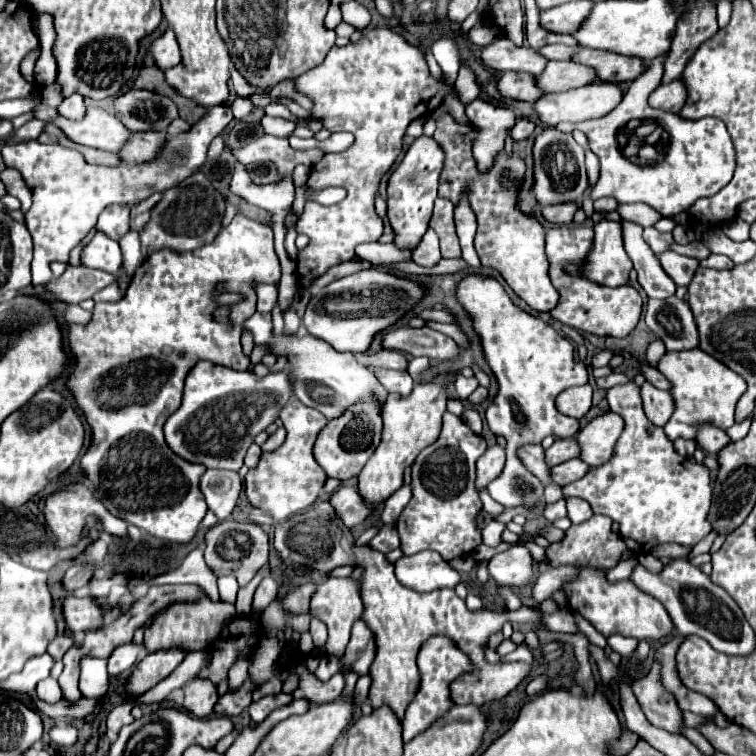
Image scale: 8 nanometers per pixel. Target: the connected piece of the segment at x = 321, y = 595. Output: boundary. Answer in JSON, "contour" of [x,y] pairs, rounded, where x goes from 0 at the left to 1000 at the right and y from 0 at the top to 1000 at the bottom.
{"contour":[[[433,763],[425,771],[419,771],[419,776],[411,787],[411,795],[409,795],[409,811],[411,811],[411,816],[425,819],[435,832],[435,845],[430,851],[433,866],[443,866],[443,869],[454,866],[459,848],[462,848],[464,827],[478,816],[478,808],[480,808],[480,798],[478,798],[472,776],[464,776],[464,766]]]}

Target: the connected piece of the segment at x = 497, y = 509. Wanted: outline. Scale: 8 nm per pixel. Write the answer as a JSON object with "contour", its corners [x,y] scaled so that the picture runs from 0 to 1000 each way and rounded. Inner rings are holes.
{"contour":[[[644,649],[636,652],[636,663],[639,663],[639,676],[644,676],[649,684],[657,684],[657,681],[665,676],[665,671],[663,671],[660,665],[655,665],[655,663],[647,657]]]}

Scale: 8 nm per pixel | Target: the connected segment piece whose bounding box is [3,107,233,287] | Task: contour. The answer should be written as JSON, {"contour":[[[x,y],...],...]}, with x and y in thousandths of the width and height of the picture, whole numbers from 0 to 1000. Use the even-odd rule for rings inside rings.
{"contour":[[[279,142],[250,173],[224,179],[208,200],[205,210],[179,218],[120,218],[104,200],[81,192],[54,192],[49,187],[4,194],[4,210],[9,221],[28,229],[30,239],[44,255],[44,271],[33,282],[34,299],[44,313],[41,377],[60,377],[67,372],[65,348],[91,348],[91,335],[102,327],[115,308],[126,300],[131,282],[149,269],[163,269],[179,276],[187,266],[197,263],[208,253],[221,253],[239,245],[247,234],[263,226],[274,210],[279,187],[308,160],[306,142]]]}

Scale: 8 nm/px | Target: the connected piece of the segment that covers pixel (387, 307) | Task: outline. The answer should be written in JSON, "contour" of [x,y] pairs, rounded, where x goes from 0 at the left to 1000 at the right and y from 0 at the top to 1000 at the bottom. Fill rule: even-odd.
{"contour":[[[491,353],[462,366],[446,369],[430,382],[419,385],[403,409],[401,427],[414,446],[430,448],[446,464],[480,467],[485,464],[496,440],[504,440],[520,427],[525,427],[536,417],[536,411],[541,411],[557,393],[557,377],[538,369],[528,369],[507,356]]]}

